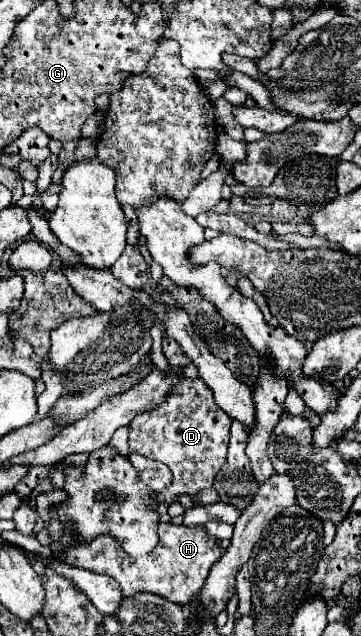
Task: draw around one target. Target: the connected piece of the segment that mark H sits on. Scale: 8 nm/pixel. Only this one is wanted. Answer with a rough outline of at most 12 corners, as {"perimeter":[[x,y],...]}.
{"perimeter":[[160,523],[132,559],[110,535],[62,553],[110,575],[126,597],[186,607],[222,549],[204,527]]}

